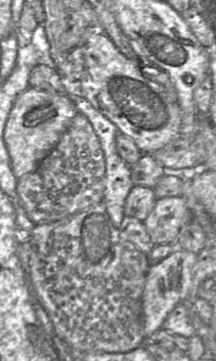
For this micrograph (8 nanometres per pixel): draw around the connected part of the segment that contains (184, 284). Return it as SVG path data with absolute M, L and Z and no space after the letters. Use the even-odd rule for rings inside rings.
M176 248L168 257L150 265L142 296L143 331L146 340L162 328L167 316L179 303L192 300L189 298L191 296L193 270L197 259L197 254Z

